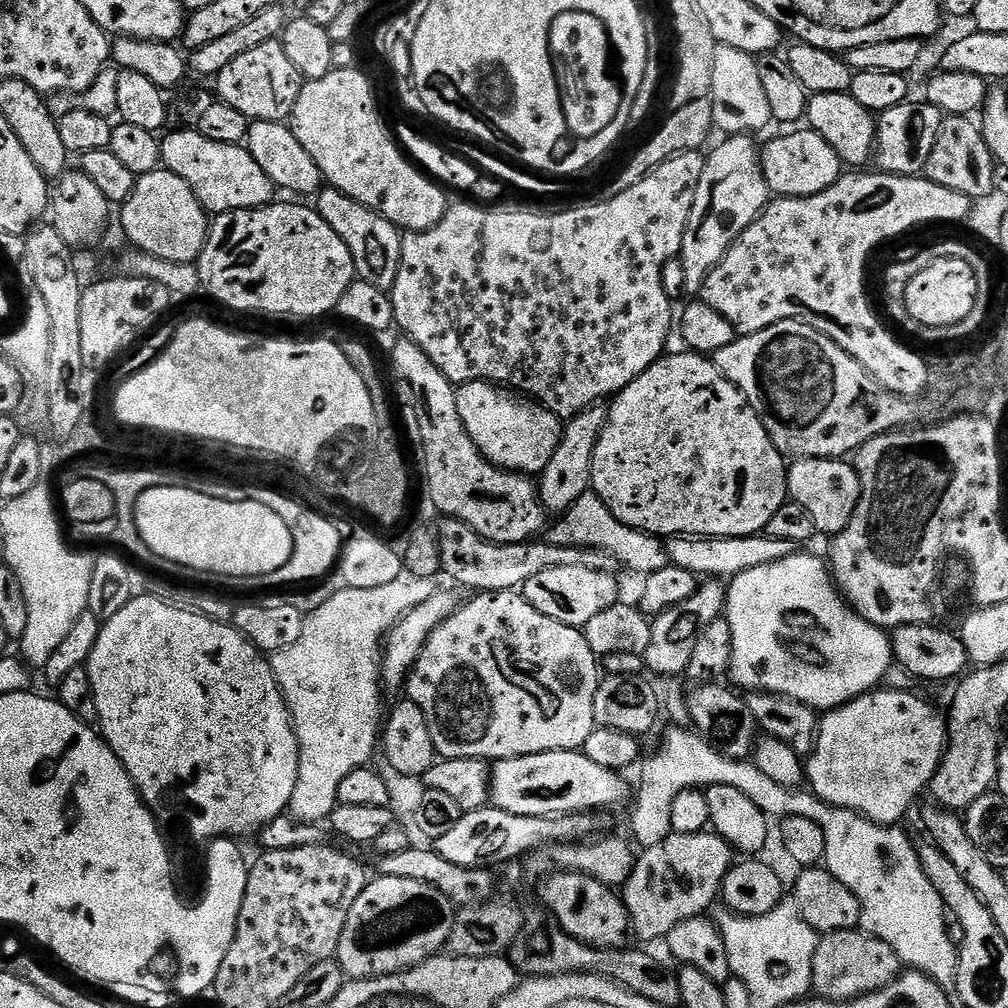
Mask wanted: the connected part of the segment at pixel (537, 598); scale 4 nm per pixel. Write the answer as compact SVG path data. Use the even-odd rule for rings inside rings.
M554 566L527 580L522 595L528 599L530 606L534 606L534 610L542 610L546 618L554 618L554 622L582 630L590 618L602 614L602 610L610 610L610 606L621 599L620 584L612 575L611 571L599 572L586 566Z

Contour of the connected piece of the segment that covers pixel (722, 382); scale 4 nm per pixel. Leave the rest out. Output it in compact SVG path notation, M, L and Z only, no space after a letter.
M679 350L671 356L665 354L647 368L630 386L616 393L608 408L608 421L598 438L598 446L594 450L594 462L592 463L591 491L597 492L606 502L606 506L626 526L637 528L639 532L650 532L661 538L674 536L755 536L767 529L770 518L778 511L788 494L788 470L786 458L774 446L766 426L762 426L760 415L748 405L748 399L741 394L722 374L722 370L716 365L715 359L699 352Z

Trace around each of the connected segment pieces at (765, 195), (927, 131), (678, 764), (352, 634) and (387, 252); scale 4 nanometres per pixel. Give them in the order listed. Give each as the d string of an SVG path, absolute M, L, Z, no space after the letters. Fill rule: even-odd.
M732 134L713 150L707 153L702 178L698 178L698 186L694 194L694 206L690 210L690 218L686 222L686 234L682 238L682 250L678 259L682 262L682 270L686 270L686 289L692 294L699 293L704 287L708 271L722 262L722 258L730 250L730 246L744 231L764 213L770 203L768 183L760 165L761 149L751 135Z
M905 102L879 113L876 122L874 164L879 171L892 176L918 176L923 173L930 150L934 150L934 142L938 142L938 134L946 119L944 113L930 103L912 103Z
M685 728L670 729L661 738L660 749L639 765L640 789L637 792L635 789L636 809L632 812L633 841L638 840L644 848L650 847L650 808L670 808L670 802L678 798L683 788L703 790L709 786L734 786L769 818L810 818L810 822L822 826L826 838L823 863L828 872L858 898L860 928L886 942L886 946L898 954L901 965L930 977L950 998L958 997L958 944L953 933L952 936L948 933L949 921L942 898L938 890L930 886L930 878L926 878L920 866L920 855L914 844L912 848L902 827L876 824L858 812L827 804L808 790L778 786L778 782L766 778L751 759L726 760L722 754L712 752L710 758L720 764L720 772L700 772L692 780L692 752L707 753L709 747L699 734Z
M405 570L402 574L398 574L398 578L394 578L394 582L389 582L387 586L374 586L374 590L354 590L353 588L335 589L329 600L324 600L311 613L305 615L304 625L302 626L302 634L298 638L298 642L294 642L294 646L286 646L286 650L278 650L271 653L270 663L272 665L272 673L278 682L280 692L284 695L284 701L288 707L288 713L292 716L292 725L296 731L298 738L298 782L294 782L294 794L288 803L288 812L300 821L302 824L320 824L327 821L331 817L332 812L336 809L338 803L338 786L342 783L342 778L346 778L346 774L350 774L350 770L358 770L365 767L369 763L368 760L372 755L377 755L378 741L382 736L382 712L380 716L380 692L382 693L382 681L380 679L380 670L382 667L382 649L386 643L386 637L391 632L392 627L401 620L407 612L414 610L414 606L422 606L422 602L426 602L426 598L430 598L438 590L438 584L435 579L430 577L419 577L418 574L412 574Z
M331 186L321 187L314 197L314 207L318 215L346 242L350 250L350 258L354 258L354 266L359 279L370 282L370 286L378 286L391 290L394 278L398 278L398 266L402 258L402 232L394 222L390 222L382 214L362 206L354 198L342 194Z

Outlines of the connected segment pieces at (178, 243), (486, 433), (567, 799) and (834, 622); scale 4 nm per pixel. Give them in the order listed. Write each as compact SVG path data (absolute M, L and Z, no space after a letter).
M161 166L150 174L137 176L134 190L119 212L120 224L129 242L139 251L175 264L196 264L199 261L208 237L210 216L198 202L194 190L190 190L178 174Z
M475 380L459 385L456 388L456 401L458 414L462 414L462 422L470 438L476 443L480 453L497 468L506 468L517 474L539 474L543 472L546 462L554 458L554 450L558 450L560 436L564 433L564 424L560 417L543 404L535 403L507 387L489 384L487 380Z
M580 750L497 760L491 765L491 770L491 807L519 816L565 816L568 812L592 814L595 808L612 808L630 796L630 788L628 792L628 784L621 773L590 762Z
M797 550L778 562L731 577L727 590L726 619L732 635L732 653L726 676L737 689L744 688L740 690L745 693L773 692L817 710L831 710L873 691L887 674L888 667L893 667L889 633L866 622L852 609L840 595L829 565L816 556Z

